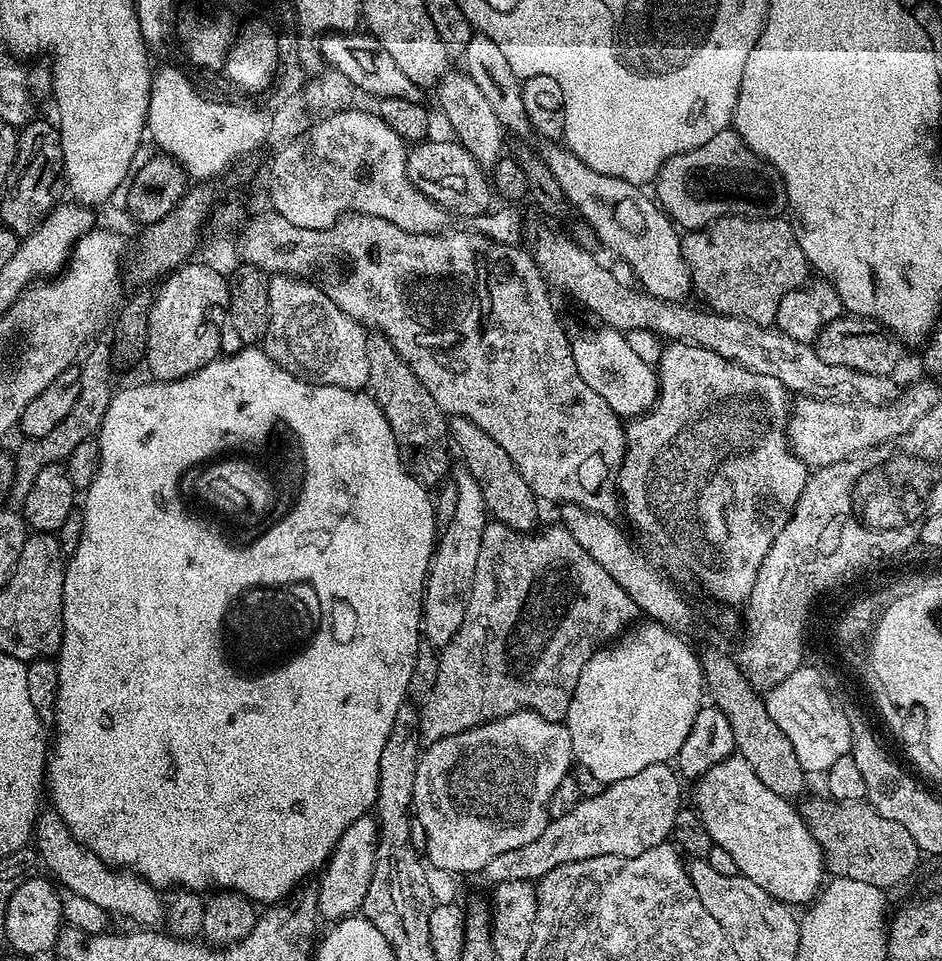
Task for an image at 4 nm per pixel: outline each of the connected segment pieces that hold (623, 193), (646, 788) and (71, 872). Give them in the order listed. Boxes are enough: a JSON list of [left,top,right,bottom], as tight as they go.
[[538,142,694,301],[482,764,682,886],[34,810,164,926]]

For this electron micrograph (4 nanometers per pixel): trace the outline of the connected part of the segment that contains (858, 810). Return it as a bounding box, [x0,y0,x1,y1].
[802,798,922,890]

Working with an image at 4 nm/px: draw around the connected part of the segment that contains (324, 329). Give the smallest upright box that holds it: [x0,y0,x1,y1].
[262,275,370,389]

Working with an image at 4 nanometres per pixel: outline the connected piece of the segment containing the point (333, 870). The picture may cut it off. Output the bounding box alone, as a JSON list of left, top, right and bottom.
[316,814,379,922]

